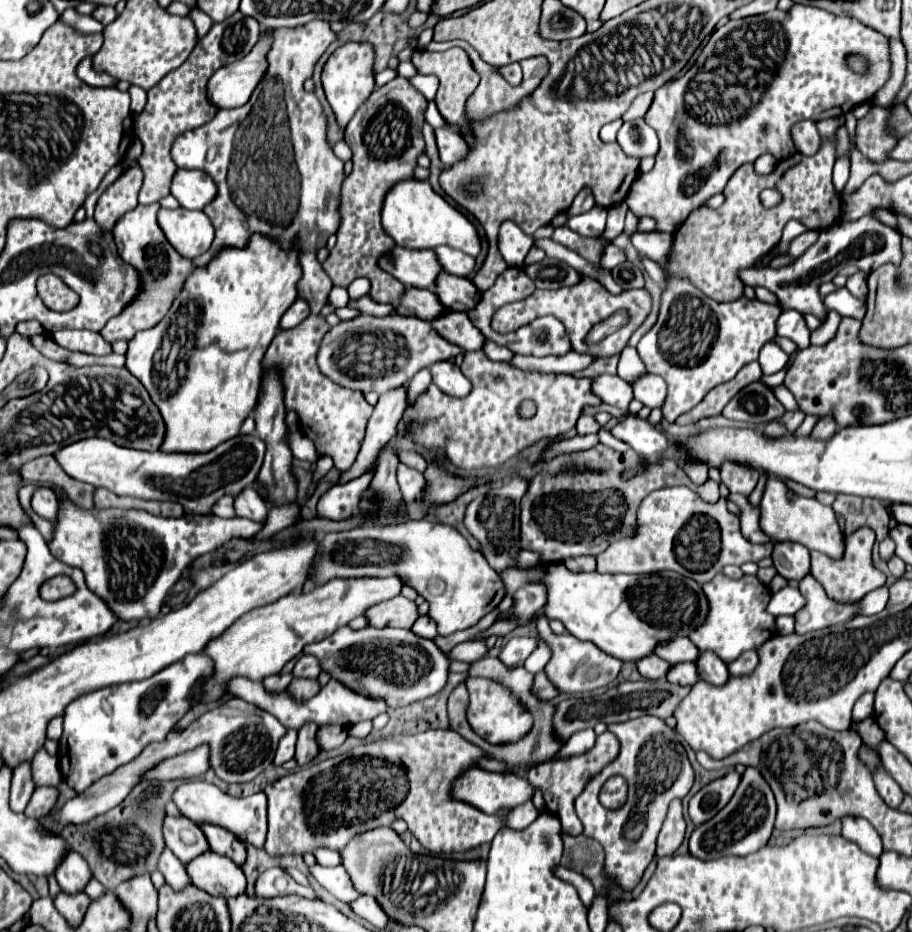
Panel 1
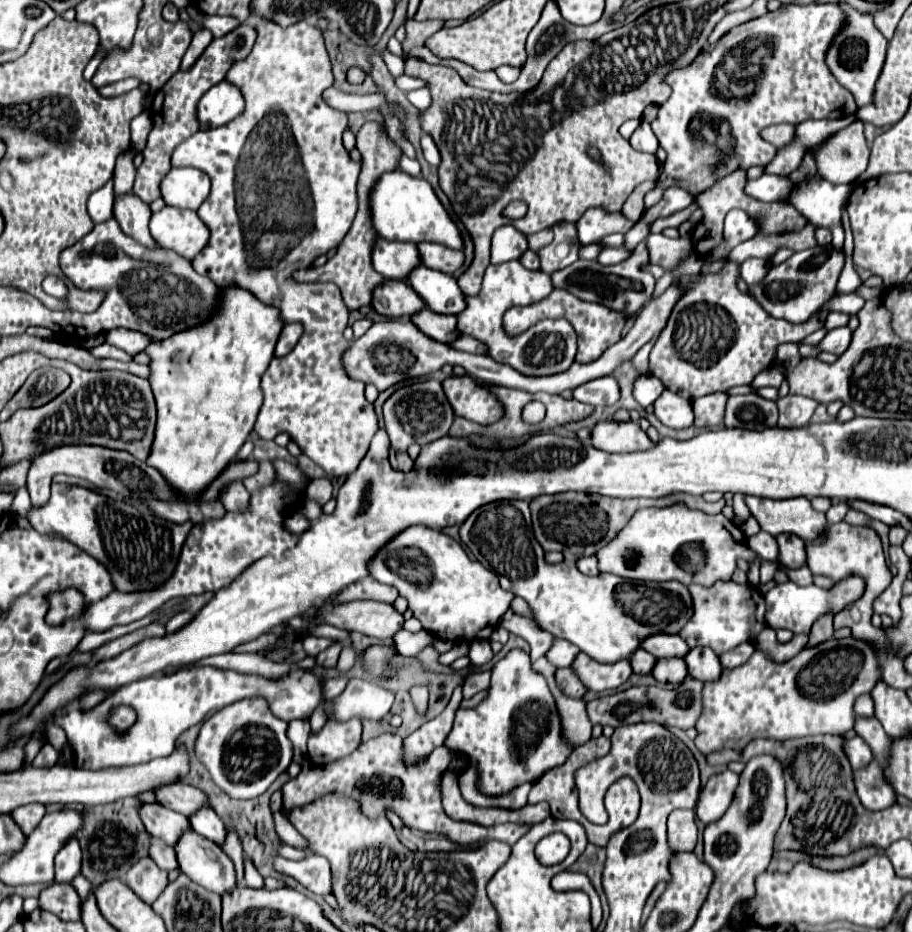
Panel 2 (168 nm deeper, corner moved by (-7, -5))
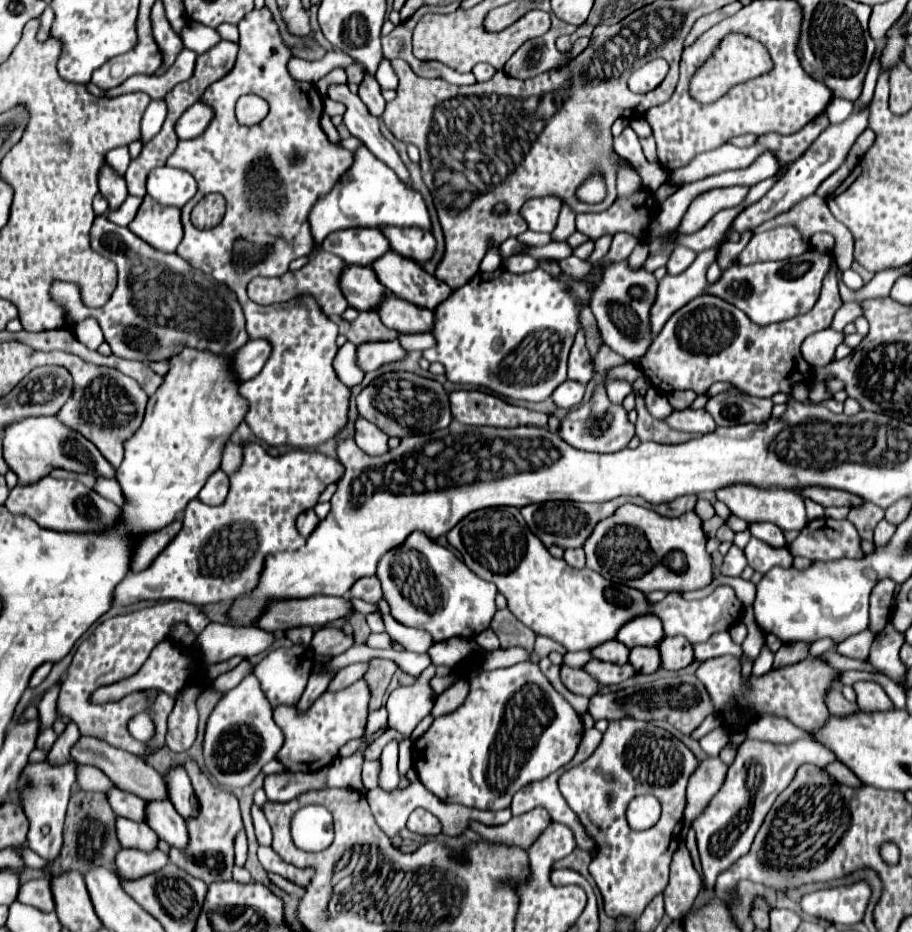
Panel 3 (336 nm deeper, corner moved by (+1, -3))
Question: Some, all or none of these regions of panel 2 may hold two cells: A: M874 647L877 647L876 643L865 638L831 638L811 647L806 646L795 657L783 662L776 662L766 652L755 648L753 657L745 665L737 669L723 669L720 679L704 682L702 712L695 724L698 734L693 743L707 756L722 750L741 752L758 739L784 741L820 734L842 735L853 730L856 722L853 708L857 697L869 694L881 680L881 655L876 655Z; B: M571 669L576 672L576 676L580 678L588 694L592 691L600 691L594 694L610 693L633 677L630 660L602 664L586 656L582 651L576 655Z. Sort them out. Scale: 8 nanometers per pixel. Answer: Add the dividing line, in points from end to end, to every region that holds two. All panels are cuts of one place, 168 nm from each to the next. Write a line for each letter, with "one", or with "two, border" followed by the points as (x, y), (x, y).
A: one
B: one

